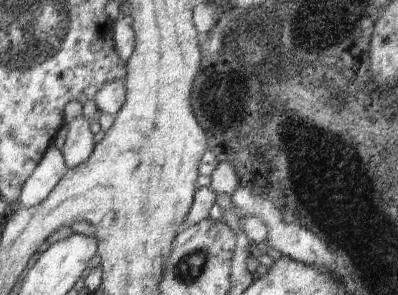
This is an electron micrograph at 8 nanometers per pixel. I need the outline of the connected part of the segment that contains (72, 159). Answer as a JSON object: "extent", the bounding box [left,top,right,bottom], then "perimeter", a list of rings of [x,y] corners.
{"extent":[61,114,94,170],"perimeter":[[[83,114],[76,117],[68,125],[68,134],[64,146],[61,149],[67,170],[73,169],[90,158],[94,152],[94,139],[90,131],[91,121]]]}

